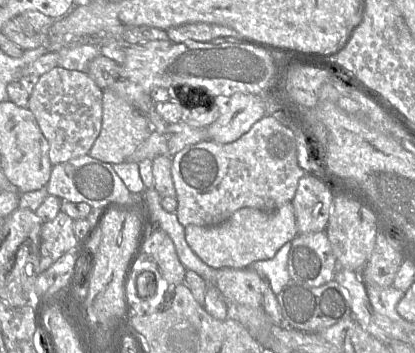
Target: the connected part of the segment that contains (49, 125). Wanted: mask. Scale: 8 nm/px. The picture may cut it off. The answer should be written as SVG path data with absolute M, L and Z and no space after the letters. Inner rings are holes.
M55 67L41 75L29 96L26 107L34 115L38 127L49 145L49 160L52 166L88 155L99 135L102 121L102 90L86 73Z

